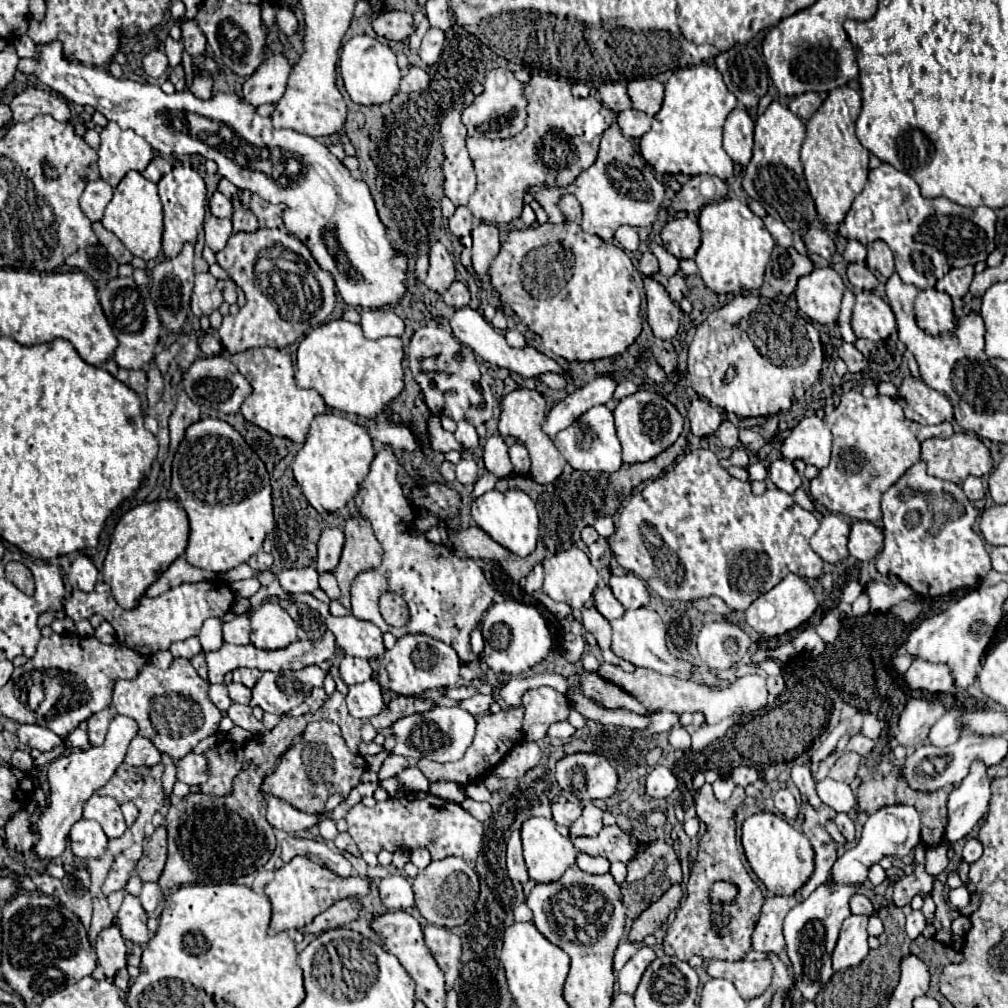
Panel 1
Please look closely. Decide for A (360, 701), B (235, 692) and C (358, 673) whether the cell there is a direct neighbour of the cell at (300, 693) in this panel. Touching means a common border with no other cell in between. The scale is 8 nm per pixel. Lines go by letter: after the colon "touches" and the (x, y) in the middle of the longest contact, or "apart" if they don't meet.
A: apart
B: touches (251, 696)
C: apart

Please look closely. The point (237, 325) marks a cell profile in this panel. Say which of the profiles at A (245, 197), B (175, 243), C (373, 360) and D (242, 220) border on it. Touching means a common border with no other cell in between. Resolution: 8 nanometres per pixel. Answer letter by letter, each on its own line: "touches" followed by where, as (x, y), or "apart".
A: touches (270, 227)
B: apart
C: touches (315, 327)
D: touches (246, 232)

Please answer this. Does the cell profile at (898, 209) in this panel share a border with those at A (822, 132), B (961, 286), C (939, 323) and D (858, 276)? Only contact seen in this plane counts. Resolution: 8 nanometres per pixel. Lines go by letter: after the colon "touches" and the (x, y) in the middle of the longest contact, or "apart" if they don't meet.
A: touches (855, 198)
B: touches (950, 269)
C: touches (927, 288)
D: apart

